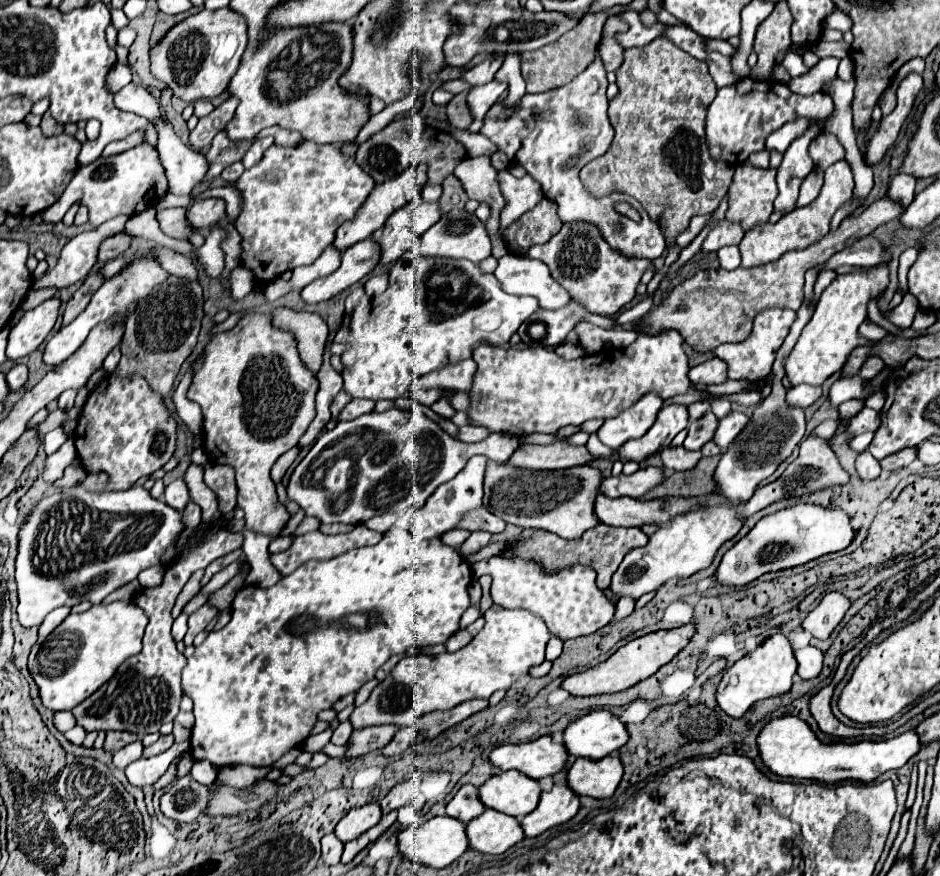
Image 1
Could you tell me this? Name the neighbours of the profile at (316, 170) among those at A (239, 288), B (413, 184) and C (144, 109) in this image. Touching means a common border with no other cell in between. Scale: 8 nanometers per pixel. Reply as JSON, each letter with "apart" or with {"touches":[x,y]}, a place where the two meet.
{"A":{"touches":[250,269]},"B":{"touches":[354,216]},"C":"apart"}

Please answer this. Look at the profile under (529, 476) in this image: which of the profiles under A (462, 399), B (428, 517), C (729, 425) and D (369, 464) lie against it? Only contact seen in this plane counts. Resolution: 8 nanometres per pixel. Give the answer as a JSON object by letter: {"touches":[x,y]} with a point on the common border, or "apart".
{"A":"apart","B":{"touches":[485,483]},"C":"apart","D":{"touches":[497,461]}}

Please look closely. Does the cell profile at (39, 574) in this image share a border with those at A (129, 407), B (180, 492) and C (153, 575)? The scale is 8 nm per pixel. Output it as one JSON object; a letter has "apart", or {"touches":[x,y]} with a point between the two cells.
{"A":{"touches":[119,490]},"B":{"touches":[171,505]},"C":{"touches":[147,569]}}

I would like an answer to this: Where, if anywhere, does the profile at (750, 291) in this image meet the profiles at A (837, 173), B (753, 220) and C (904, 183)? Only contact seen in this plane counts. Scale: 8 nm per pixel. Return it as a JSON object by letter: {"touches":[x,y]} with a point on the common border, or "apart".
{"A":{"touches":[784,253]},"B":"apart","C":{"touches":[895,199]}}

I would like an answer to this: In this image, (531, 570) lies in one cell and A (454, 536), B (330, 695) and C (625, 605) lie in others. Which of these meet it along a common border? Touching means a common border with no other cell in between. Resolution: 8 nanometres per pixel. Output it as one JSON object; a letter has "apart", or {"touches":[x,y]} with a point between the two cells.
{"A":"apart","B":{"touches":[471,572]},"C":{"touches":[614,612]}}

